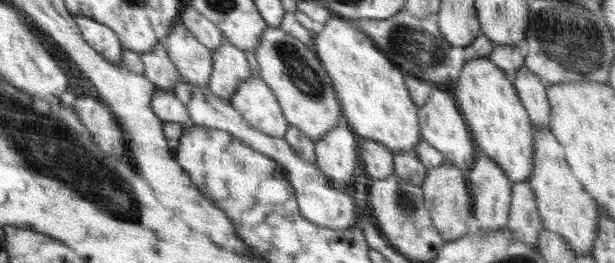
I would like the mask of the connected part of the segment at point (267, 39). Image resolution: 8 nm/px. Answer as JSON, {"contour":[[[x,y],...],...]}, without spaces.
{"contour":[[[267,27],[253,53],[259,63],[260,77],[273,90],[290,126],[298,128],[315,143],[344,123],[331,78],[312,46],[305,45],[280,27]]]}

